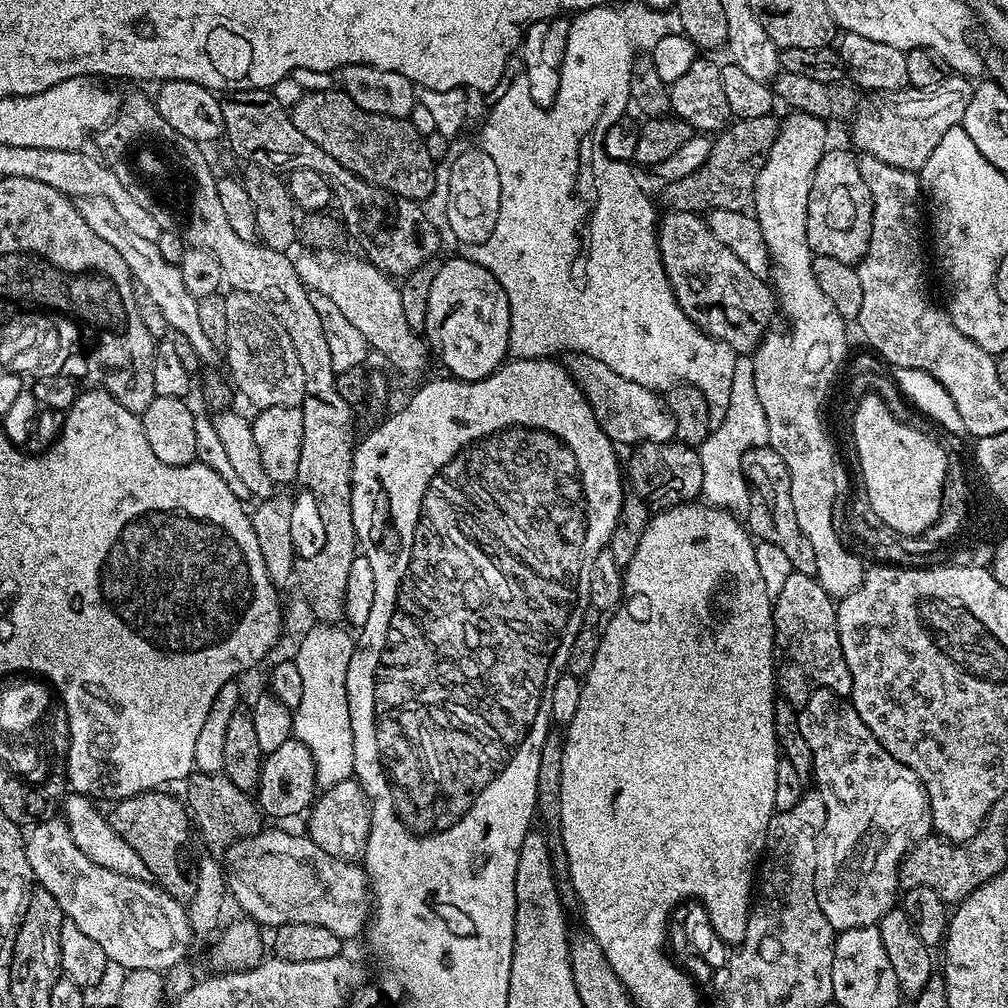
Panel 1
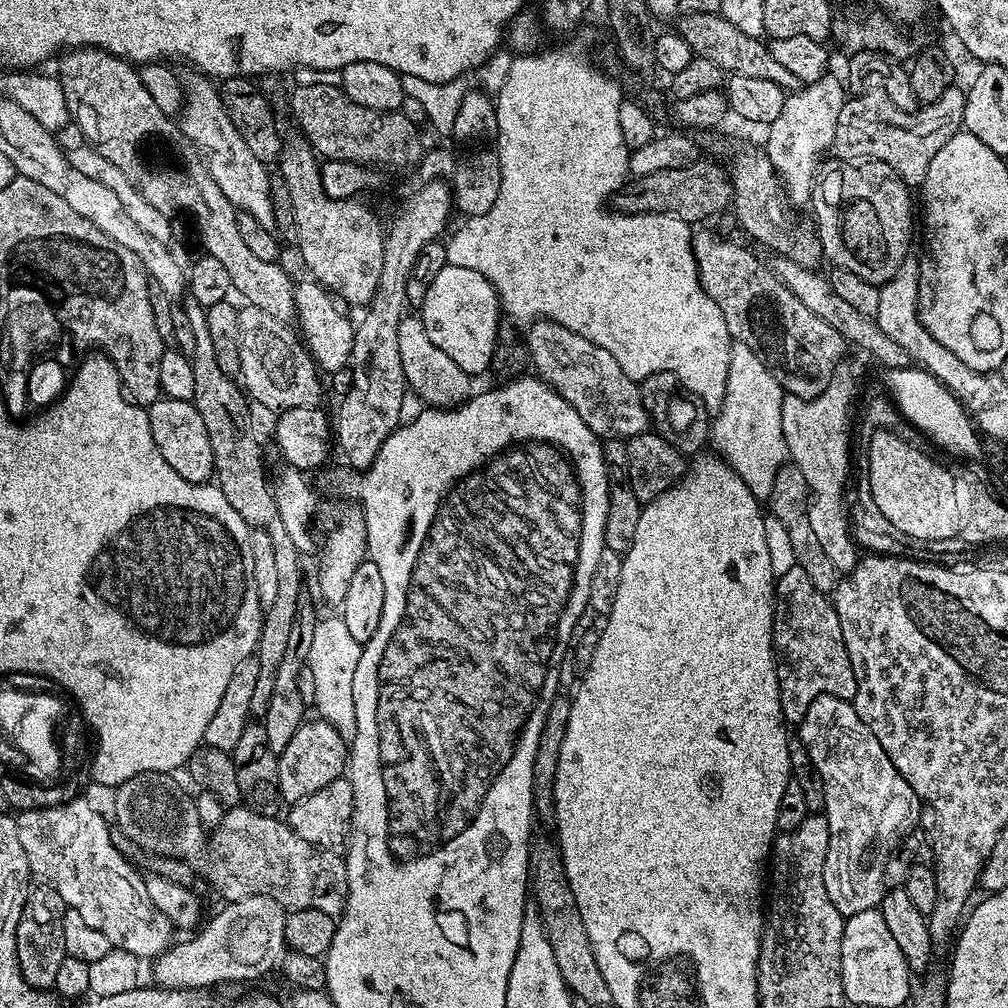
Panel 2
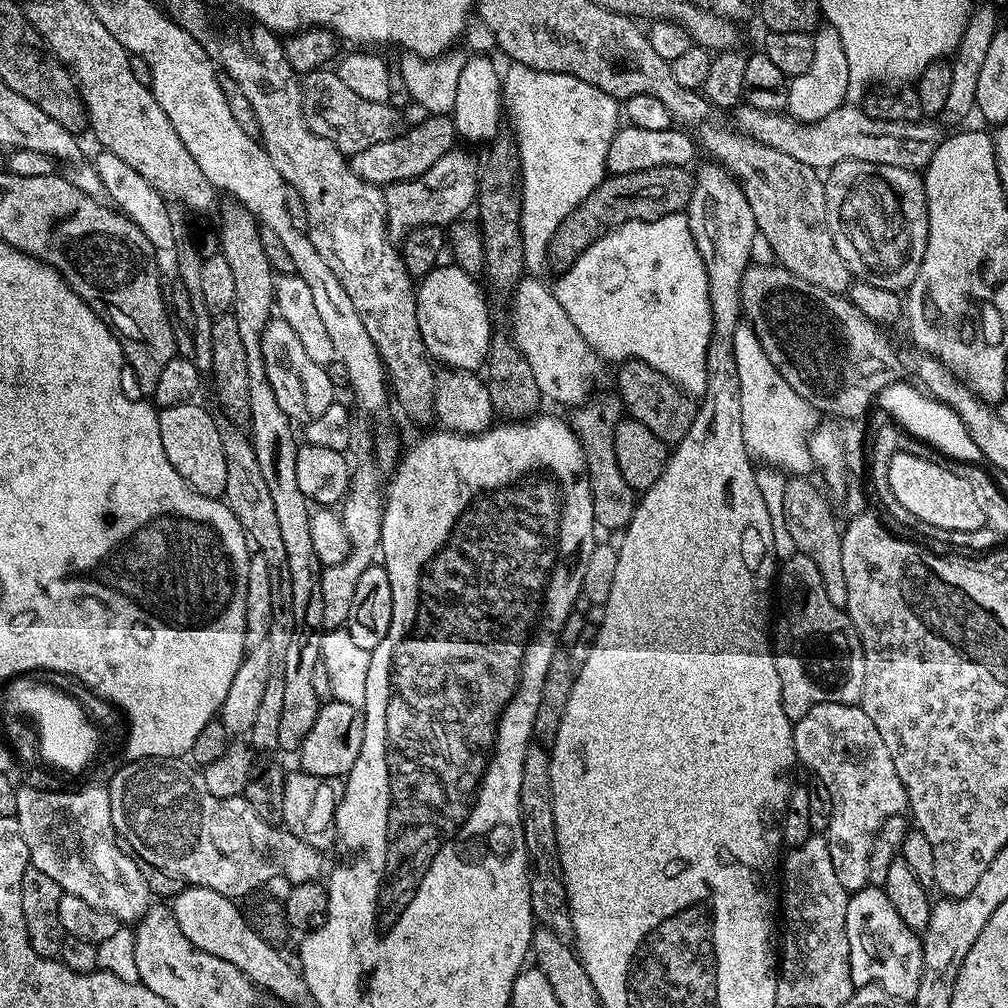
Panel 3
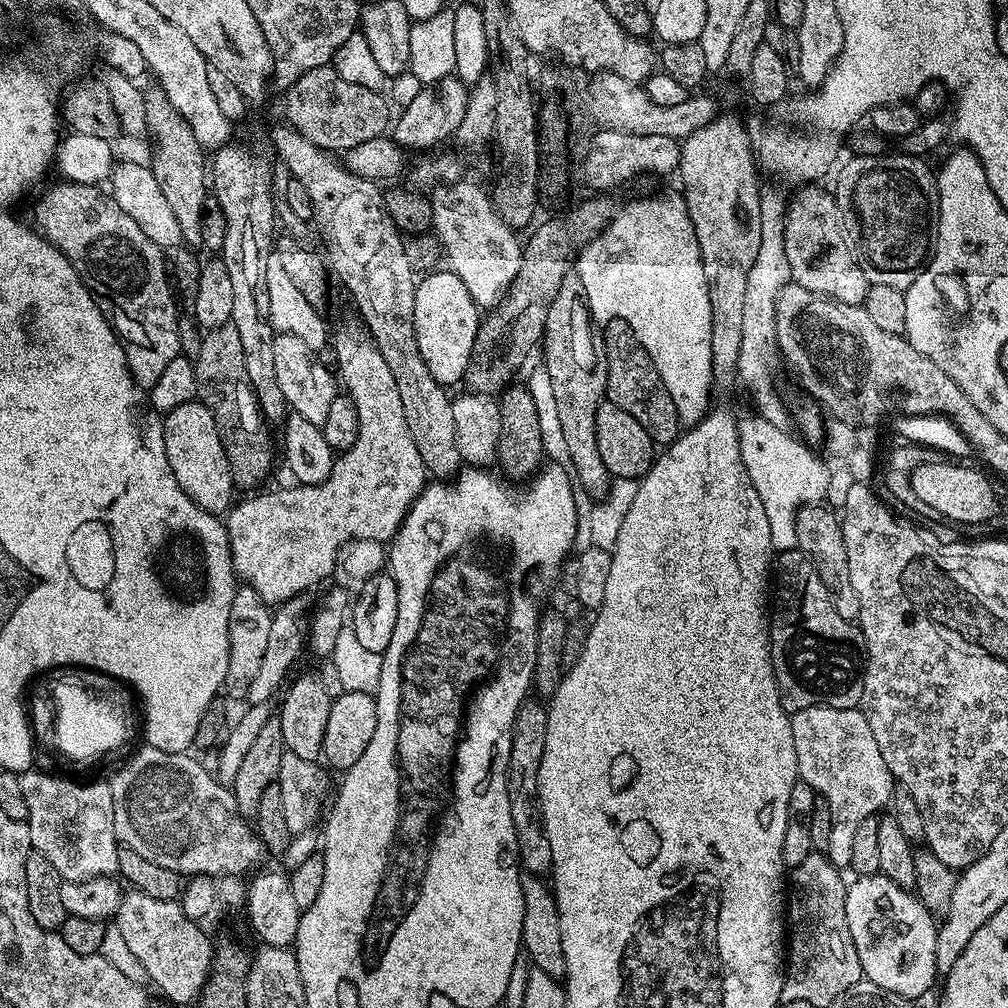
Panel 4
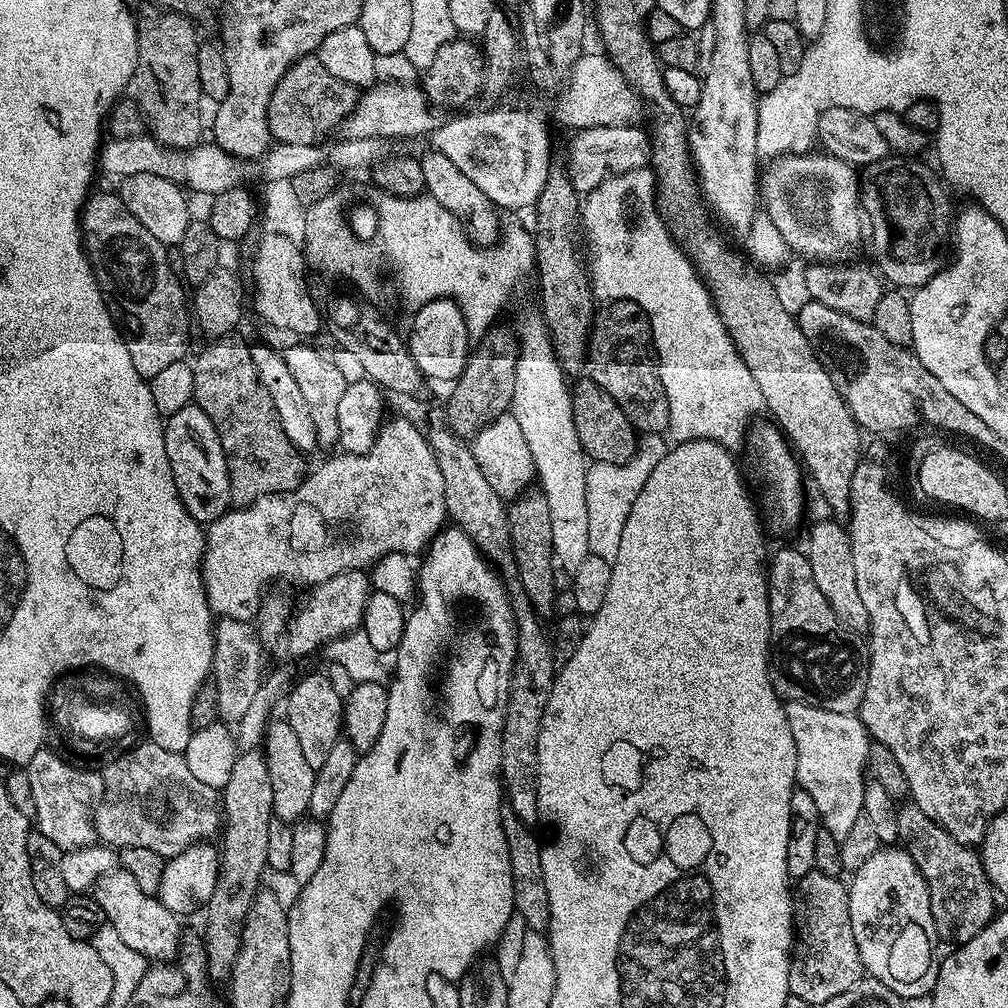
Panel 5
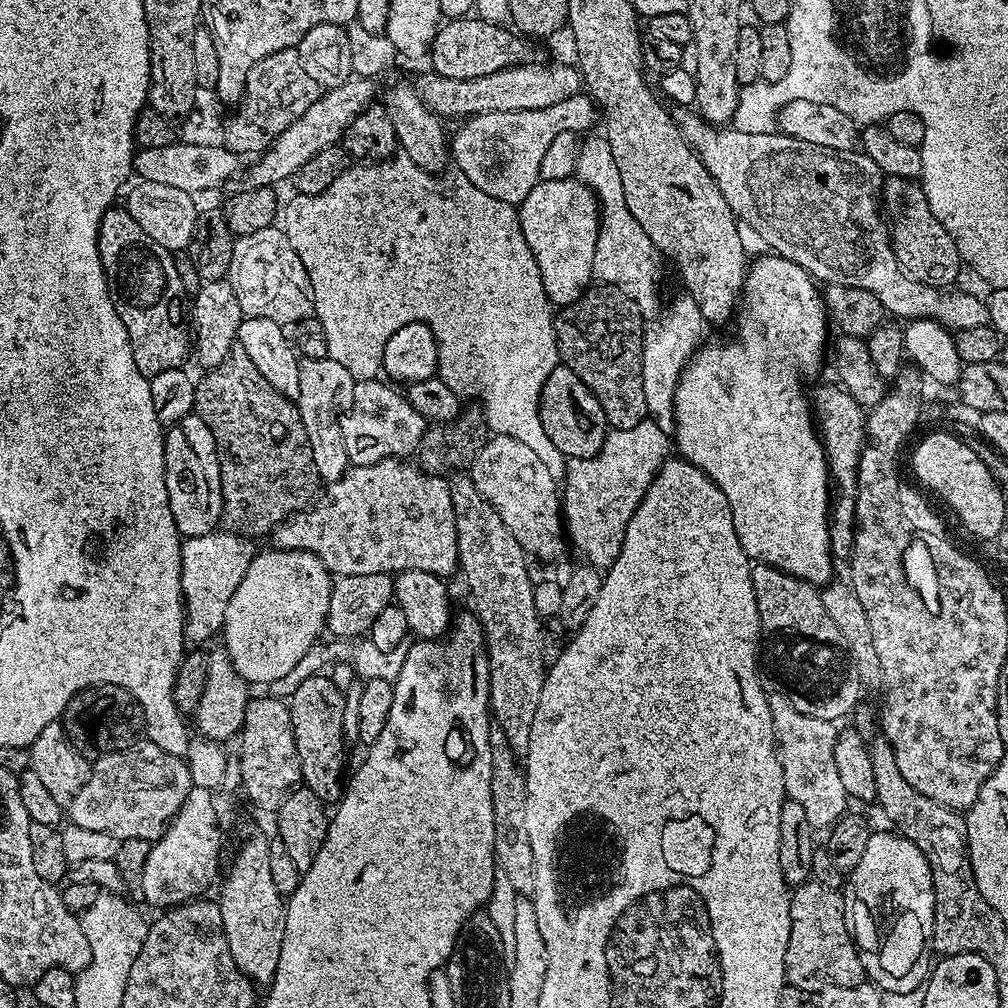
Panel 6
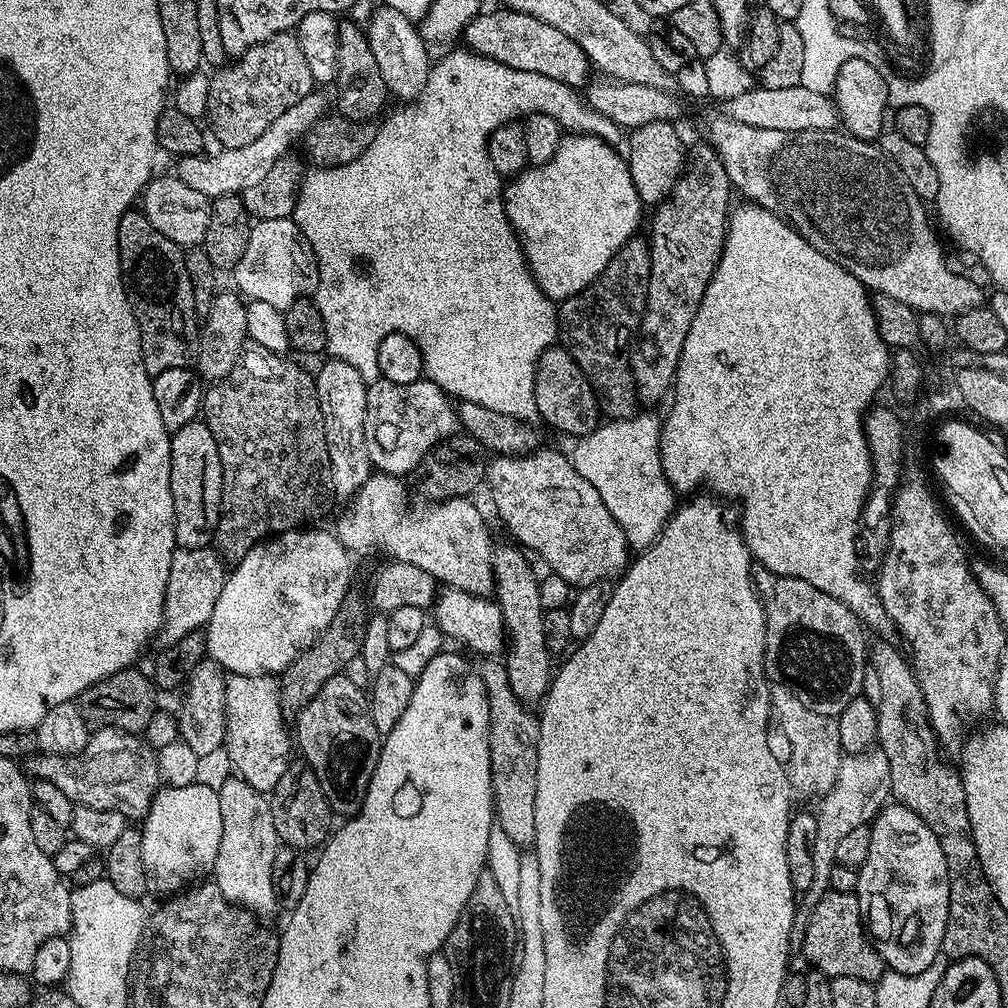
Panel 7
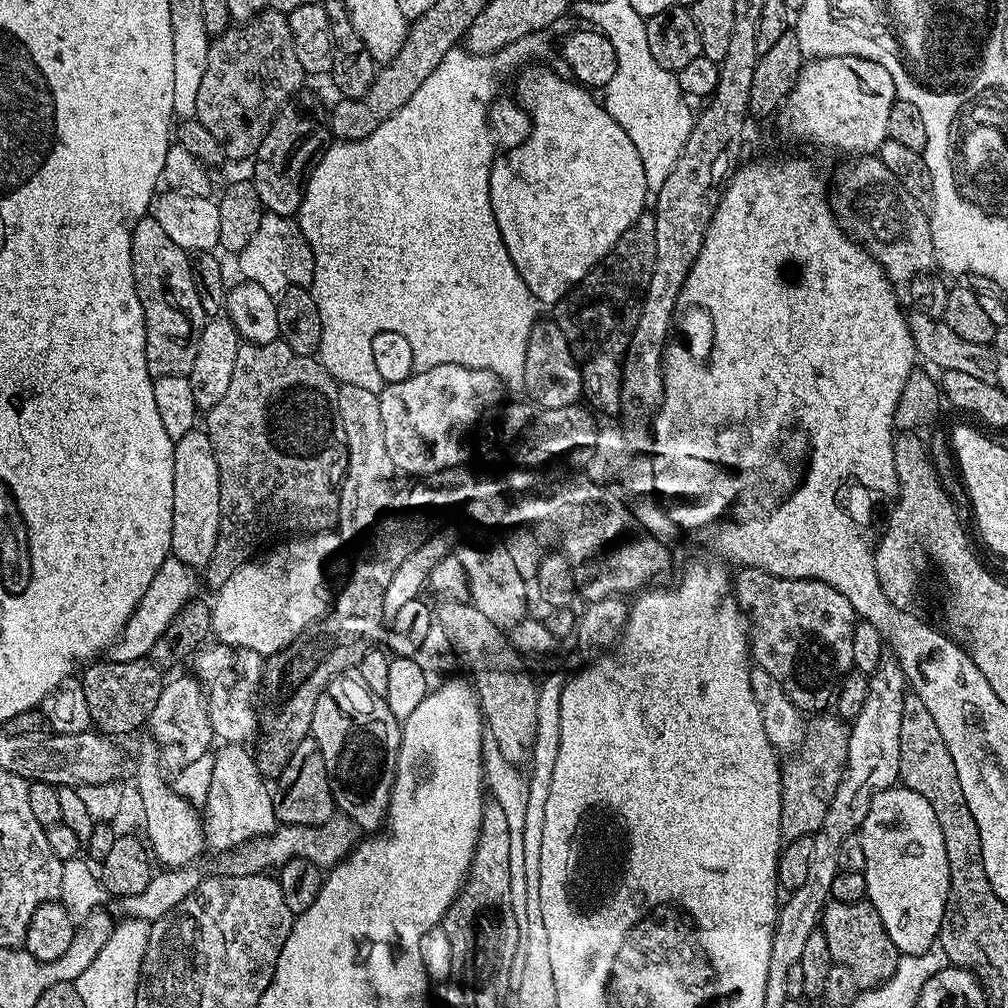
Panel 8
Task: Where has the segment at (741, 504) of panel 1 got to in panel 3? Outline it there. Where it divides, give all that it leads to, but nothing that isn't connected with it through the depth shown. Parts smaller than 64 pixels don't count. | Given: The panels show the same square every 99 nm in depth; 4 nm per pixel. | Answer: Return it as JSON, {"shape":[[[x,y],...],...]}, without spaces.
{"shape":[[[742,322],[738,330],[734,330],[734,366],[738,370],[738,398],[742,406],[742,438],[746,442],[749,456],[761,463],[782,469],[794,476],[803,475],[808,467],[808,438],[817,427],[818,413],[811,404],[778,374],[774,362],[766,354],[766,350],[758,342],[758,334],[754,334],[752,325]]]}

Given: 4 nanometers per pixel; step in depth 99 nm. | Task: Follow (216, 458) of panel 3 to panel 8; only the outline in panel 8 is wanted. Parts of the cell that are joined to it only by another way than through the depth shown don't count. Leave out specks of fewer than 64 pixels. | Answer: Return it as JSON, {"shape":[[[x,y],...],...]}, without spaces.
{"shape":[[[193,430],[182,434],[180,440],[174,443],[174,522],[172,523],[172,551],[171,555],[177,556],[183,564],[188,564],[193,570],[203,570],[208,567],[210,554],[214,554],[214,542],[218,534],[218,522],[220,521],[220,483],[218,482],[218,462],[214,462],[214,446],[210,446],[210,438],[207,431]]]}

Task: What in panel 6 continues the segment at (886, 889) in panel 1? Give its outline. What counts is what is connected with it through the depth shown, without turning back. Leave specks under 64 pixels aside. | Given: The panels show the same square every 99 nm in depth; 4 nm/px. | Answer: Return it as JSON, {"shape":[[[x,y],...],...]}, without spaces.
{"shape":[[[773,695],[771,702],[778,729],[778,751],[784,762],[784,790],[787,799],[805,807],[806,818],[810,818],[813,829],[831,829],[845,815],[849,807],[847,804],[850,803],[846,786],[842,786],[842,774],[838,772],[835,758],[837,725],[831,720],[811,716],[807,710],[797,707],[787,695],[779,695]]]}

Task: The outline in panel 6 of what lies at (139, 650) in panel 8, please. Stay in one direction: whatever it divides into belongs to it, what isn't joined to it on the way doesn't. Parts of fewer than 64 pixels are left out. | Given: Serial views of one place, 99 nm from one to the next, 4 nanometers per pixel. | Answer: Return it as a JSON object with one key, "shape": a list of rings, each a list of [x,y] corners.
{"shape":[[[217,530],[201,536],[189,536],[180,545],[182,550],[182,588],[184,590],[184,611],[186,613],[186,636],[193,645],[200,646],[203,640],[208,640],[212,635],[219,633],[224,627],[226,608],[238,588],[242,578],[250,569],[251,560],[258,553],[257,546],[246,536],[239,536],[233,532]]]}

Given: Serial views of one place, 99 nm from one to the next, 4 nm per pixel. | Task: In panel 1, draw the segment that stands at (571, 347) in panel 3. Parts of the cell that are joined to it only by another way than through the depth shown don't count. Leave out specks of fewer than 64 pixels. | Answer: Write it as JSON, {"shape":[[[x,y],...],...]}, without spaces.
{"shape":[[[568,354],[563,357],[562,363],[572,375],[576,387],[582,390],[582,394],[590,402],[598,426],[602,426],[602,430],[612,439],[613,444],[635,446],[646,442],[672,442],[676,440],[676,423],[672,412],[668,409],[667,403],[651,388],[638,386],[638,382],[630,382],[630,378],[622,378],[622,374],[614,374],[614,370],[610,370],[610,366],[606,366],[606,362],[598,362],[598,358],[593,356]]]}

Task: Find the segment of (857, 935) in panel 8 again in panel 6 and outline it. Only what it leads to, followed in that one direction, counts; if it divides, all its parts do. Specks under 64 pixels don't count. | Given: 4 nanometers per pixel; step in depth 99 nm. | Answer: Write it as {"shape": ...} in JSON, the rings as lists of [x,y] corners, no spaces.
{"shape":[[[809,878],[805,884],[795,885],[791,889],[790,902],[790,942],[786,950],[787,983],[798,986],[805,994],[819,994],[826,986],[854,986],[866,980],[864,958],[856,947],[850,927],[850,912],[841,893],[830,886],[822,886]]]}

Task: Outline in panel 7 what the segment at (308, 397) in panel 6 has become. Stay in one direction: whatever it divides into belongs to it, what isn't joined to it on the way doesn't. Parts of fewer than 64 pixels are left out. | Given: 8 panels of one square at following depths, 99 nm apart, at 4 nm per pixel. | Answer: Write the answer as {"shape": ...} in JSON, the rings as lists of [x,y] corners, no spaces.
{"shape":[[[325,359],[320,373],[315,373],[316,391],[320,394],[320,409],[324,415],[326,446],[329,465],[340,475],[340,492],[345,498],[355,496],[356,491],[373,475],[370,454],[366,450],[364,419],[366,418],[366,394],[368,384],[347,362]]]}

